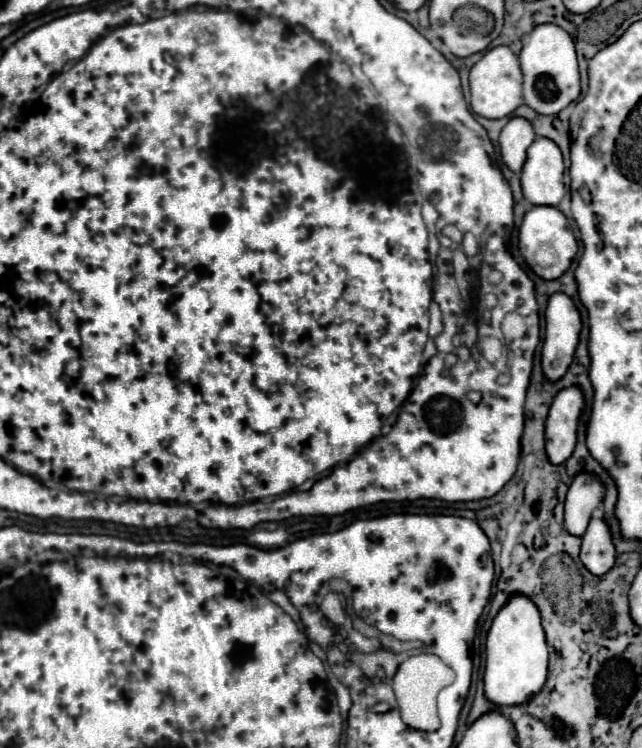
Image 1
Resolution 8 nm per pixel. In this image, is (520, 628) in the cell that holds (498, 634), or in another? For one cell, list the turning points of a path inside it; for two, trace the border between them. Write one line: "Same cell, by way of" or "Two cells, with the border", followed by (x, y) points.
Same cell, by way of (509, 634)

